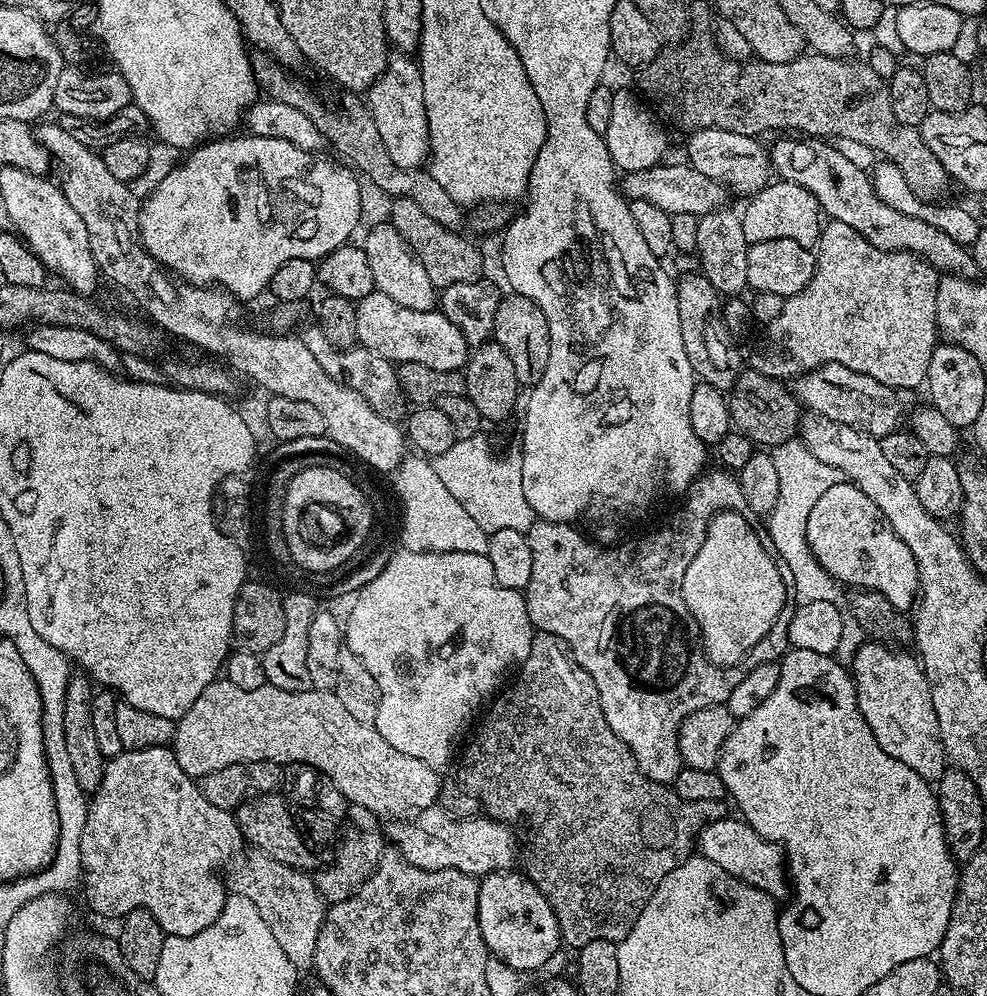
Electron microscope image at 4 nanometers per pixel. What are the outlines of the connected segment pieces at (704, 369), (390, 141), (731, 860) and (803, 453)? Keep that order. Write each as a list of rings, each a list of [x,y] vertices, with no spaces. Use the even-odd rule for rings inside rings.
[[[693,270],[689,276],[676,280],[678,298],[678,323],[682,326],[682,346],[690,366],[703,383],[727,393],[734,386],[742,371],[742,352],[736,349],[734,334],[724,321],[722,296],[710,286],[710,282],[699,271]]]
[[[392,54],[386,70],[369,86],[366,93],[368,111],[382,134],[386,151],[398,166],[419,168],[430,160],[430,130],[426,118],[426,98],[422,98],[422,74],[420,65],[411,55]]]
[[[725,818],[710,822],[700,832],[699,855],[705,856],[714,866],[722,866],[726,874],[745,880],[750,886],[762,890],[777,902],[784,902],[790,896],[790,877],[786,867],[786,853],[779,843],[767,840],[767,835],[750,827],[743,818]]]
[[[803,442],[797,443],[796,446],[796,460],[776,458],[773,462],[775,469],[778,470],[781,492],[778,494],[777,504],[766,520],[768,521],[766,540],[771,551],[778,557],[779,563],[786,569],[791,591],[793,593],[796,591],[797,601],[800,604],[830,602],[843,605],[846,600],[845,589],[840,581],[835,580],[820,565],[818,558],[814,558],[810,550],[810,542],[806,538],[806,522],[810,518],[810,510],[814,510],[818,498],[822,498],[822,494],[826,494],[830,486],[841,483],[842,477],[838,470],[834,470],[834,466],[826,466],[826,462],[818,462],[818,458],[810,454],[810,450]]]

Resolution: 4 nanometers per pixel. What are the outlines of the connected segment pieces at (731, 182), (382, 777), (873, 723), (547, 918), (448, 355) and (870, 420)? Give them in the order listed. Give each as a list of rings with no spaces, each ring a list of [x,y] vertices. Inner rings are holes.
[[[698,128],[689,136],[692,137],[688,140],[686,160],[698,174],[714,178],[714,182],[723,184],[725,189],[741,192],[744,198],[760,192],[770,183],[770,156],[757,137],[730,134],[730,130],[721,128]]]
[[[217,678],[210,686],[206,686],[206,690],[202,690],[202,694],[198,694],[198,702],[194,702],[194,706],[190,706],[190,710],[186,710],[186,714],[176,721],[176,736],[172,739],[170,747],[172,753],[178,758],[178,766],[182,766],[182,770],[187,776],[193,778],[212,774],[214,770],[222,770],[222,766],[249,764],[250,762],[262,762],[263,760],[269,760],[281,766],[309,764],[318,770],[322,770],[322,774],[326,774],[326,778],[330,778],[330,782],[334,782],[334,786],[338,786],[338,790],[342,790],[342,794],[349,804],[366,806],[366,810],[370,810],[374,815],[381,818],[387,818],[387,816],[392,816],[388,818],[404,818],[409,814],[418,813],[424,808],[433,807],[439,801],[442,791],[442,785],[440,785],[441,773],[437,769],[426,766],[426,762],[422,762],[419,758],[410,758],[410,754],[402,754],[402,750],[394,750],[394,746],[390,746],[390,742],[386,742],[386,738],[382,738],[382,734],[378,734],[378,730],[373,725],[358,722],[358,718],[354,718],[354,714],[350,714],[350,710],[346,710],[346,706],[342,706],[342,702],[336,696],[335,691],[291,692],[290,690],[278,690],[270,683],[265,684],[258,690],[241,690],[239,686],[234,686],[234,682],[230,682],[226,678]]]
[[[866,642],[851,657],[850,675],[856,685],[858,710],[866,718],[866,726],[870,726],[874,738],[878,738],[878,746],[890,758],[910,766],[923,780],[935,782],[946,771],[946,757],[928,679],[911,651],[895,650],[887,643]]]
[[[492,872],[480,880],[478,890],[478,926],[489,953],[497,956],[515,972],[527,974],[540,968],[559,948],[562,948],[558,918],[552,903],[538,890],[527,875],[507,872]]]
[[[374,291],[359,300],[356,313],[357,341],[397,366],[416,362],[433,370],[461,371],[468,361],[470,346],[462,330],[458,330],[458,326],[439,310],[406,310],[406,306],[398,306],[394,298],[386,298],[386,294]]]
[[[823,364],[821,368],[815,368],[795,377],[794,391],[797,400],[809,413],[825,416],[834,422],[842,422],[842,426],[850,426],[862,434],[877,438],[897,431],[903,425],[900,423],[903,420],[905,423],[909,419],[910,413],[918,404],[918,401],[916,401],[917,393],[913,389],[891,388],[866,374],[858,374],[854,370],[850,370],[848,366],[842,366],[841,364]]]

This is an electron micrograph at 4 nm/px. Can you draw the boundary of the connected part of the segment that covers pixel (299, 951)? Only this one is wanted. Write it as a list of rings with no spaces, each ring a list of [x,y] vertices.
[[[253,851],[251,855],[233,870],[232,880],[230,876],[231,891],[242,898],[250,898],[250,902],[254,902],[254,906],[258,906],[262,922],[266,922],[266,926],[270,926],[270,934],[274,934],[274,942],[278,942],[278,946],[282,946],[282,954],[286,954],[286,958],[290,958],[290,962],[297,970],[311,969],[316,963],[318,930],[321,929],[328,909],[326,901],[316,888],[315,879],[307,871],[286,866],[282,862],[270,858],[265,852]]]

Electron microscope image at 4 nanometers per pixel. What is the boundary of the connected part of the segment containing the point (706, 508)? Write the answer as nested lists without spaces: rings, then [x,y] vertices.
[[[727,470],[719,471],[705,471],[692,483],[691,488],[683,497],[683,500],[685,499],[684,505],[669,518],[668,524],[654,529],[653,532],[646,533],[645,536],[638,537],[637,540],[630,541],[629,544],[620,542],[615,546],[605,546],[595,539],[589,538],[587,540],[579,532],[579,527],[539,518],[534,520],[526,533],[530,542],[531,555],[530,582],[526,589],[526,599],[528,613],[533,625],[539,631],[549,632],[564,640],[564,643],[568,645],[568,651],[590,674],[590,678],[594,678],[594,686],[598,690],[602,702],[602,714],[606,714],[606,722],[610,722],[610,730],[614,730],[614,734],[618,734],[618,738],[622,738],[622,742],[626,742],[630,754],[634,754],[634,762],[638,762],[638,770],[642,770],[642,774],[646,774],[646,778],[669,786],[675,785],[682,767],[680,751],[678,750],[678,730],[682,726],[682,722],[690,714],[694,714],[694,710],[702,710],[706,706],[714,706],[715,704],[727,704],[730,694],[734,691],[734,686],[738,686],[738,682],[742,682],[745,674],[743,667],[724,667],[714,665],[708,660],[701,644],[699,626],[680,595],[680,583],[683,581],[683,575],[686,574],[686,568],[693,561],[694,556],[698,554],[699,547],[702,546],[703,539],[706,538],[708,523],[716,516],[717,512],[740,512],[744,514],[749,511],[746,497],[742,494],[742,488],[739,486],[737,477]]]

